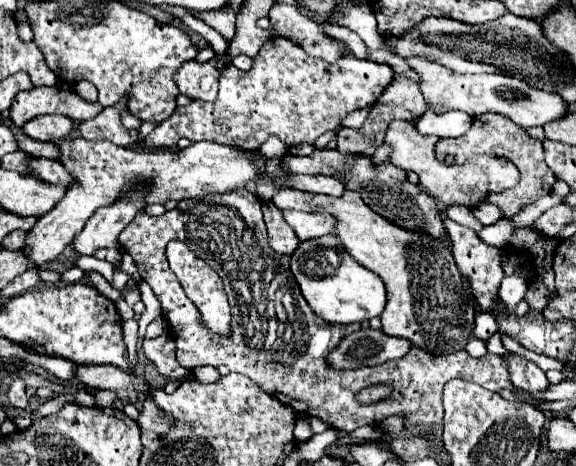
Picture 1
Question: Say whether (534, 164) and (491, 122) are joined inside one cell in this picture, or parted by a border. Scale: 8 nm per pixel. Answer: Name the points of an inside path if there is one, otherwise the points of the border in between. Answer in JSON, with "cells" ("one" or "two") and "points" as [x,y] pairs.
{"cells":"one","points":[[513,143]]}

